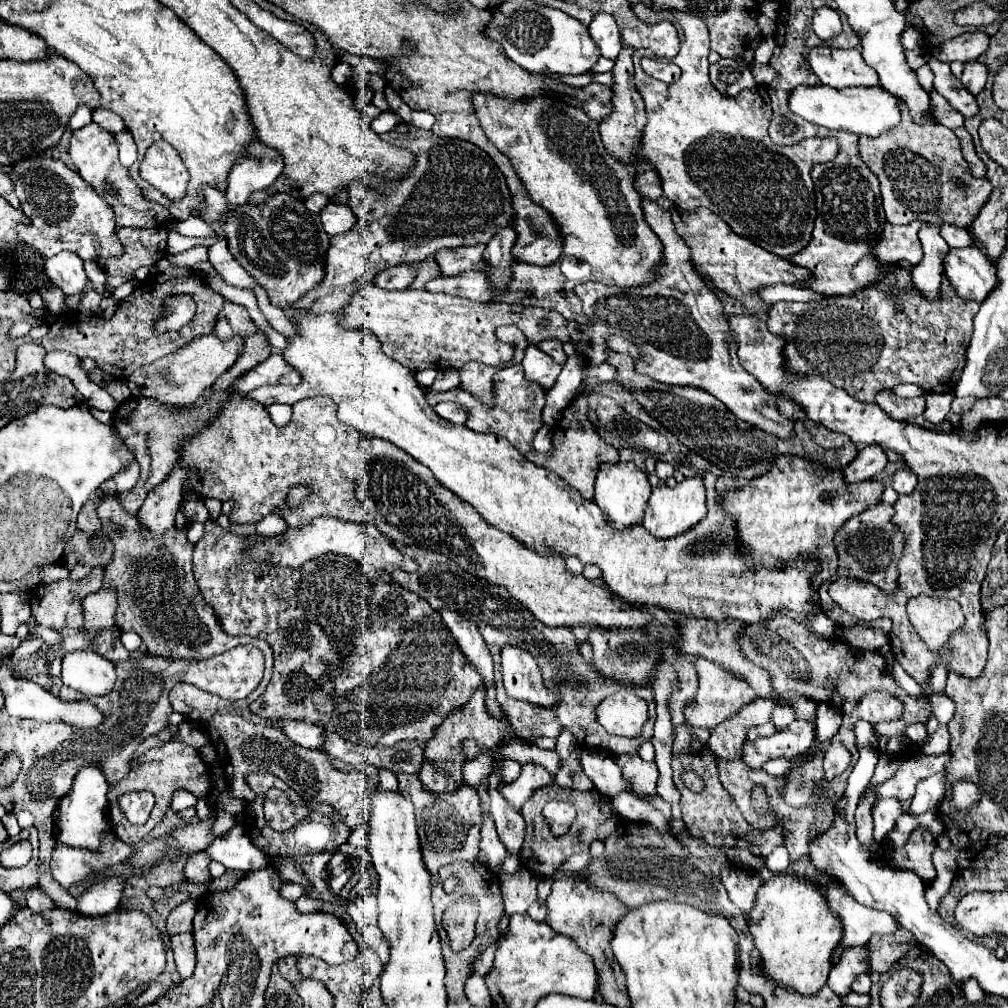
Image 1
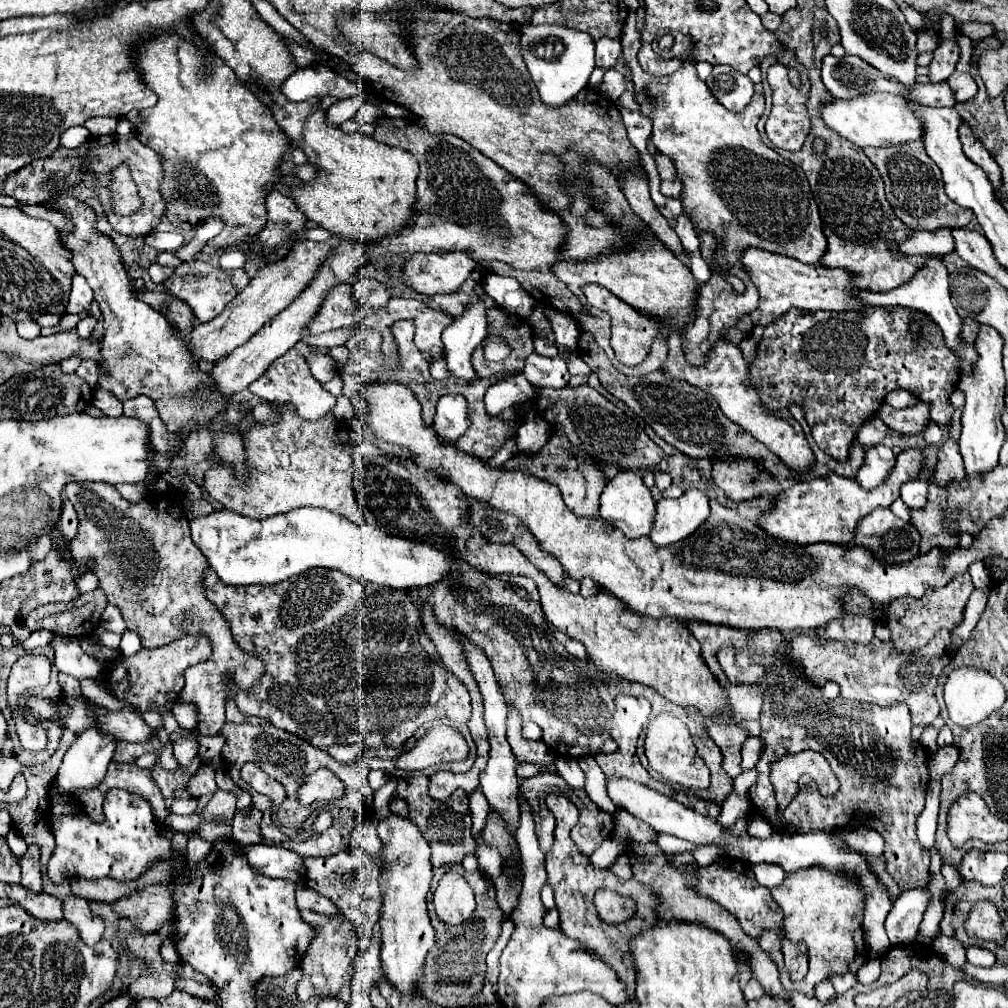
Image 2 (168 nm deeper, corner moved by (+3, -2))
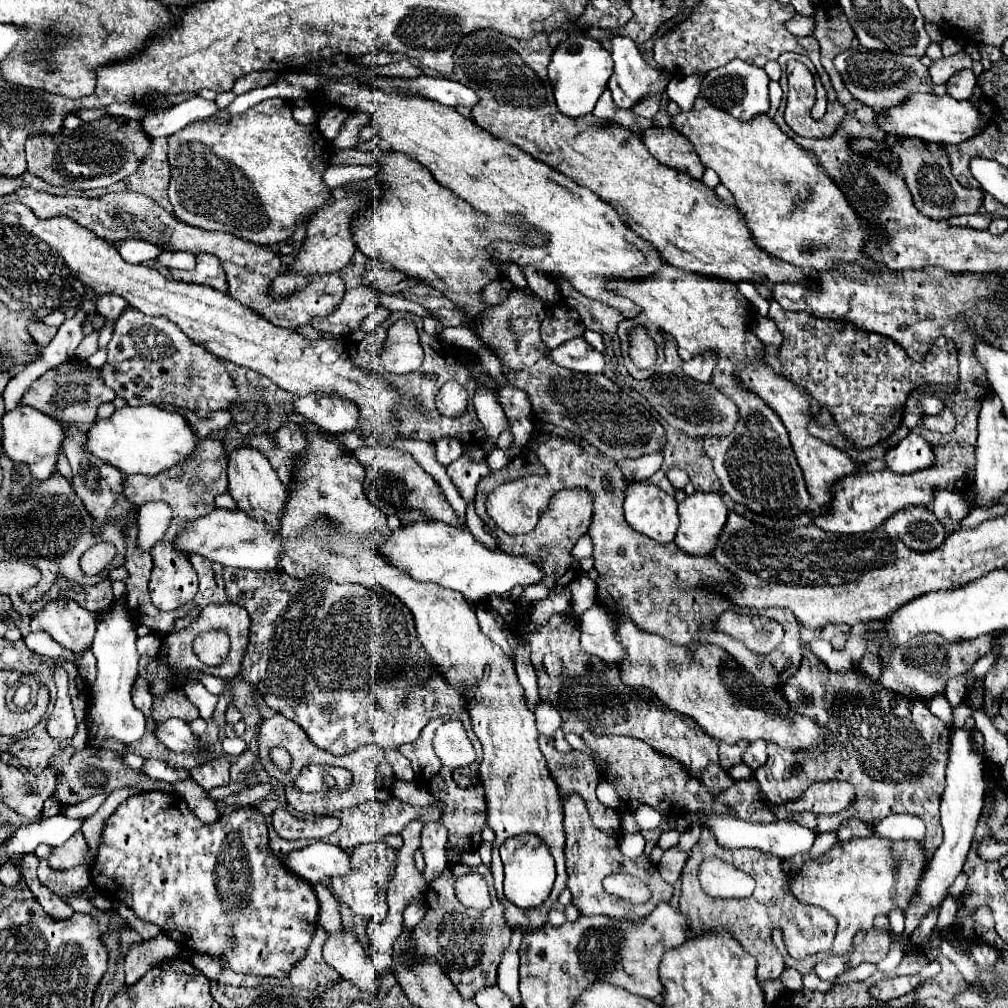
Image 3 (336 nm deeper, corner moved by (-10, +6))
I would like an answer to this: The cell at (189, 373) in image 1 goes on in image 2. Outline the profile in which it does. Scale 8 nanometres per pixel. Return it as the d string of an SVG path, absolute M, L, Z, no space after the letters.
M304 240L296 246L296 250L292 250L290 258L284 258L284 262L266 264L250 280L250 284L226 306L226 310L218 318L214 318L212 322L194 326L194 330L190 332L190 340L188 340L188 352L192 354L192 360L198 366L202 362L212 364L228 356L234 348L248 342L266 322L270 322L270 318L280 314L280 310L284 310L302 292L302 288L314 278L316 268L326 258L328 250L330 250L328 242Z

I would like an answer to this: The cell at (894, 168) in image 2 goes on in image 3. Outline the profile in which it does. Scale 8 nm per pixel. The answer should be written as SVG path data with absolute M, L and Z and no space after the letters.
M905 140L895 144L897 156L901 160L901 170L905 174L907 188L913 194L913 202L917 210L933 220L947 220L953 216L961 214L977 214L981 204L983 204L983 192L981 190L971 190L963 188L951 172L949 160L945 158L945 152L941 146L933 146L921 140Z

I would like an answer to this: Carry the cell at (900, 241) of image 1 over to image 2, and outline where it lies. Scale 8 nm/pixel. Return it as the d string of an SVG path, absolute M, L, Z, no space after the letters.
M916 230L904 242L898 244L898 252L902 256L922 256L922 254L944 256L952 252L952 236L948 230L934 230L934 232Z

